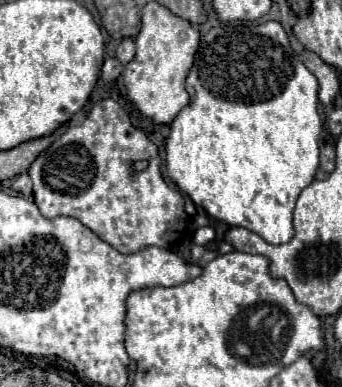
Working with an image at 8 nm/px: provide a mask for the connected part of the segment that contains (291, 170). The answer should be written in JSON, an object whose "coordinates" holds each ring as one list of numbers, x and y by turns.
{"coordinates":[[237,22,237,24,229,24,229,26,211,28,203,36,199,50,197,50,197,56,195,56,195,64,187,76,187,92,191,96,191,102,171,122,171,132,167,138,167,158,165,158,169,178,181,188,181,192,185,192,195,202,195,206,201,206,211,218,221,220,229,226,247,228,247,230,259,234,269,244,289,242,293,238,295,202,297,202,301,190,313,182,315,172,319,168,319,156,313,152,313,134,323,126,321,116,317,112,317,90,319,90,317,78,305,68,299,54,291,48,289,38,287,38,287,34,279,22,265,22,265,24,241,24,241,22]]}

